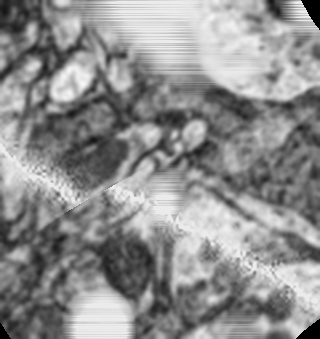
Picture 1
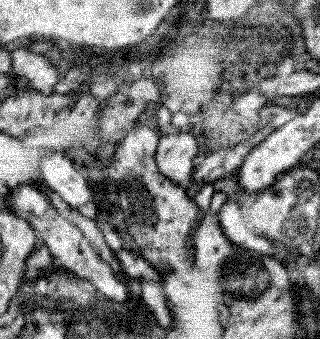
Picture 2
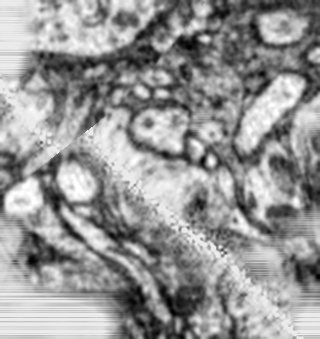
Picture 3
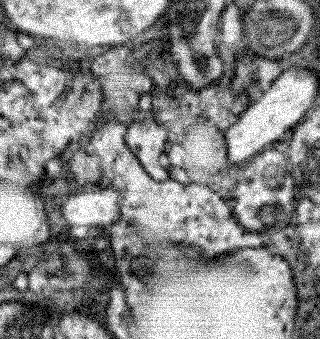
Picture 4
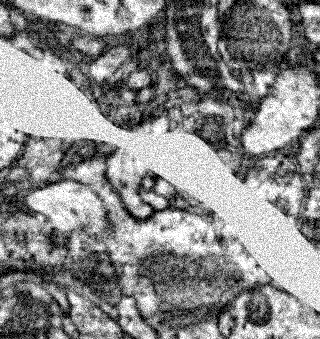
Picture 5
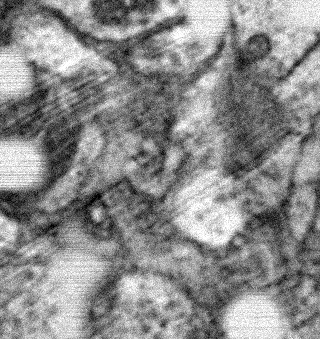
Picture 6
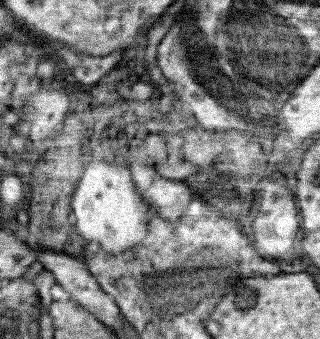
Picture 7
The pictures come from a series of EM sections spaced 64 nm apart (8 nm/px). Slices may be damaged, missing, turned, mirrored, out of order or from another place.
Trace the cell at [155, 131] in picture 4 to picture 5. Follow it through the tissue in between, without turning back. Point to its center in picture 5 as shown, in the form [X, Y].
[126, 169]

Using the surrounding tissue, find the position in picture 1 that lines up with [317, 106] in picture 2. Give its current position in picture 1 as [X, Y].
[313, 265]

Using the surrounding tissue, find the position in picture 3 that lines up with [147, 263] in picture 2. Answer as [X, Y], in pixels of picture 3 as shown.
[158, 254]

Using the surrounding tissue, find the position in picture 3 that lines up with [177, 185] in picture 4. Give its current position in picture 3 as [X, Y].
[200, 161]

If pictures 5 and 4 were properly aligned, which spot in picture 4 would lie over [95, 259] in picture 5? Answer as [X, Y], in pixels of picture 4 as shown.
[91, 264]

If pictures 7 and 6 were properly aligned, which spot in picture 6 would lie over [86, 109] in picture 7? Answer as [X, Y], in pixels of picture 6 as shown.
[128, 256]

